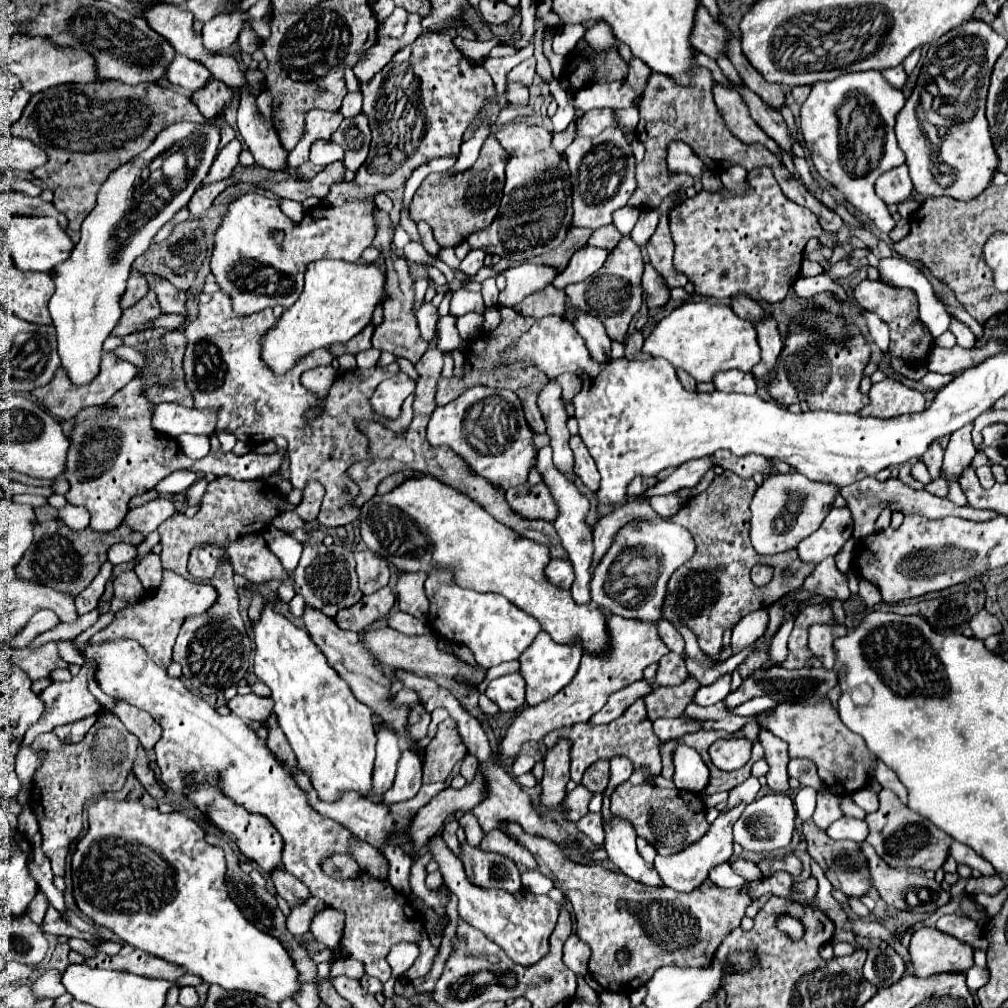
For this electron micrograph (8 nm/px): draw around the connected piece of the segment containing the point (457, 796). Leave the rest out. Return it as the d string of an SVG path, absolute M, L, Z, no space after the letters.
M475 775L471 783L467 783L463 789L447 787L437 797L431 799L411 821L411 839L415 847L423 847L429 843L431 837L435 837L445 823L445 819L455 811L471 811L471 807L479 805L483 801L483 775Z

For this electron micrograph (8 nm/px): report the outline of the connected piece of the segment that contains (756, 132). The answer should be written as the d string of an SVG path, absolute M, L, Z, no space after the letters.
M715 85L713 89L713 95L715 95L715 103L717 103L717 109L721 113L721 117L725 119L729 131L743 143L763 143L771 149L771 153L775 153L781 163L783 163L783 157L781 157L781 149L779 145L767 137L767 133L751 119L749 115L749 107L745 105L743 97L739 95L737 89L725 89L721 85Z

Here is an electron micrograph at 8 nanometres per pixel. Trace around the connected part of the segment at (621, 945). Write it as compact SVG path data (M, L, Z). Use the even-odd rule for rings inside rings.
M509 823L505 833L527 847L537 859L539 871L553 879L555 887L569 897L577 917L577 935L593 951L589 973L607 991L629 995L647 983L657 967L663 965L707 967L725 935L741 925L745 909L751 903L747 895L749 883L739 889L723 889L711 879L705 879L689 893L647 887L599 863L575 863L549 839L525 835L517 823ZM619 949L629 953L627 963L615 959Z

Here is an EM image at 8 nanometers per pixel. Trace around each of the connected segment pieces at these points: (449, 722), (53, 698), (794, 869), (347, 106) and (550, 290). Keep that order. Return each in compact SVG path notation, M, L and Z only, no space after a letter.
M445 719L439 723L437 735L427 745L427 755L423 763L423 783L445 781L453 767L463 761L467 755L465 743L459 739L459 731L455 731L455 719Z
M87 661L81 667L79 675L75 675L69 683L53 681L39 695L43 699L43 703L45 703L43 719L39 719L39 723L35 727L27 729L27 735L23 737L21 745L31 745L33 739L39 733L53 731L59 725L67 725L67 723L79 721L79 719L95 715L99 711L97 699L87 689L87 673L93 671L93 667L95 665L91 661Z
M787 855L785 859L777 861L777 863L771 867L773 873L775 873L777 869L781 869L781 871L789 871L791 875L799 875L799 873L801 873L801 861L799 861L795 855Z
M361 91L347 93L343 99L343 105L341 105L341 113L345 117L355 117L359 111L361 111Z
M547 285L545 289L529 295L527 299L523 299L521 303L513 305L515 311L519 311L521 315L529 315L529 317L547 317L547 315L561 315L565 309L565 295L561 289L555 289L553 285Z

